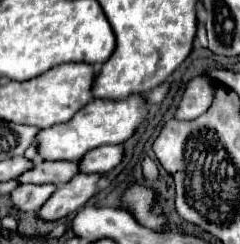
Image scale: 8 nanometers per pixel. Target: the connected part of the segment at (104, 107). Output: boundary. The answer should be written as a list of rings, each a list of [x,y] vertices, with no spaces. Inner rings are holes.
[[[133,95],[125,101],[105,101],[105,99],[93,99],[87,103],[81,111],[77,111],[69,121],[51,125],[47,129],[41,129],[35,135],[37,153],[43,161],[75,161],[81,153],[101,147],[101,145],[115,145],[129,139],[135,131],[135,127],[143,121],[143,97]]]

